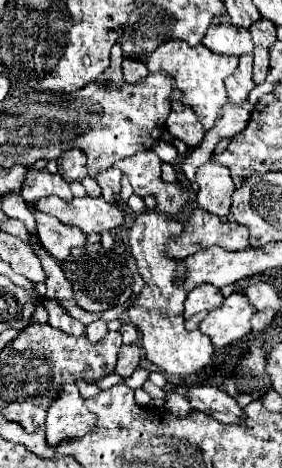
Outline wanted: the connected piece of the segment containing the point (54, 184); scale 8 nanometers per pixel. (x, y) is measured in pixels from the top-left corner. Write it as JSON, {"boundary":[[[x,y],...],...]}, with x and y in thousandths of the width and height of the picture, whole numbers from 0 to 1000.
{"boundary":[[[96,357],[96,382],[82,391],[82,408],[74,421],[96,434],[124,434],[145,421],[174,421],[174,417],[202,417],[230,429],[259,425],[259,412],[245,404],[245,391],[209,374],[209,370],[174,370],[167,361],[152,365],[124,365],[117,357]]]}

